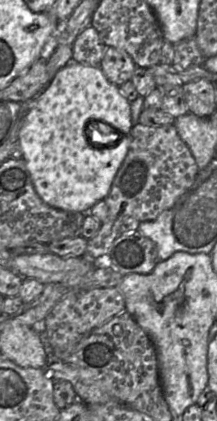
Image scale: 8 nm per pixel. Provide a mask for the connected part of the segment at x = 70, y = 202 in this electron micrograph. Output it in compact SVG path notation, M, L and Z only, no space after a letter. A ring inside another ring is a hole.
M71 62L60 69L45 89L35 97L35 105L23 119L18 131L22 159L39 197L51 207L87 213L110 192L113 179L128 153L132 127L131 103L119 87L107 79L99 65ZM89 129L90 132L97 129L102 135L110 134L112 137L113 132L118 133L119 139L111 145L93 145L89 141Z

